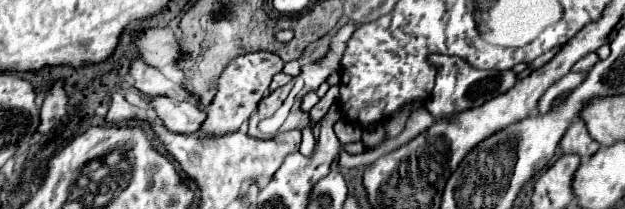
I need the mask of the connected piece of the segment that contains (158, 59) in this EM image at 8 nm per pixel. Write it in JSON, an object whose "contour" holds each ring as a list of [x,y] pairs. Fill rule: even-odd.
{"contour":[[[148,28],[136,34],[134,42],[142,60],[154,68],[178,64],[184,58],[178,38],[168,28]]]}

